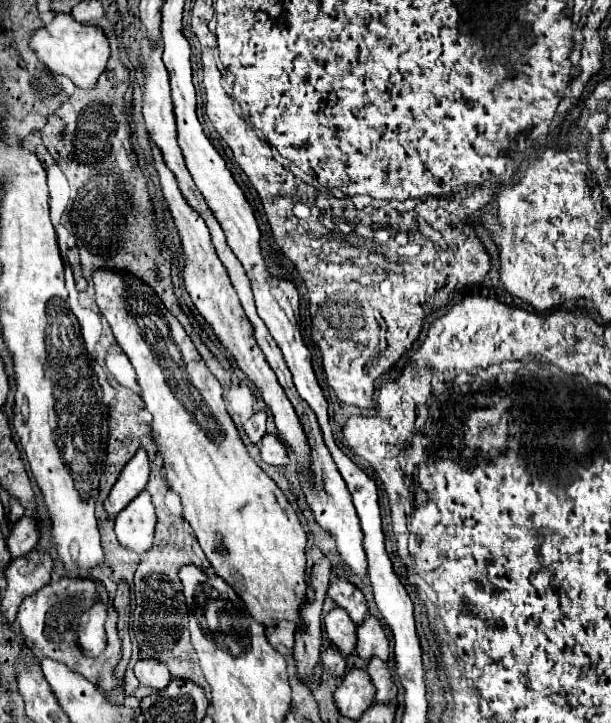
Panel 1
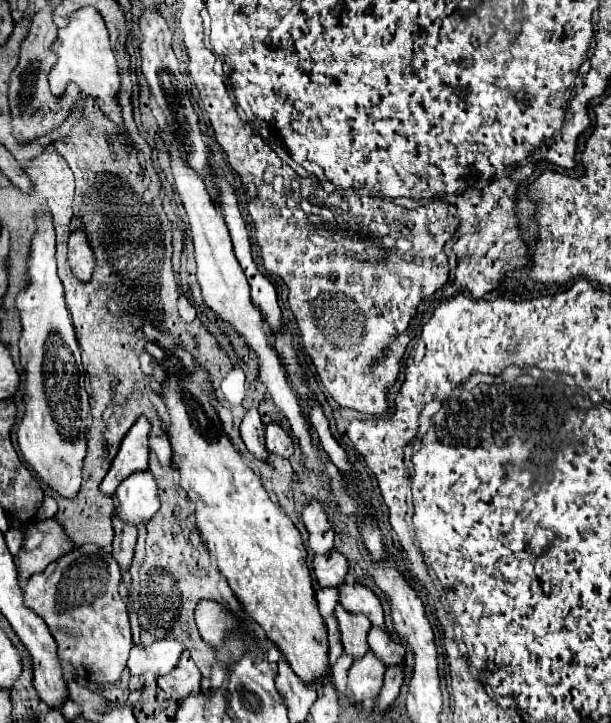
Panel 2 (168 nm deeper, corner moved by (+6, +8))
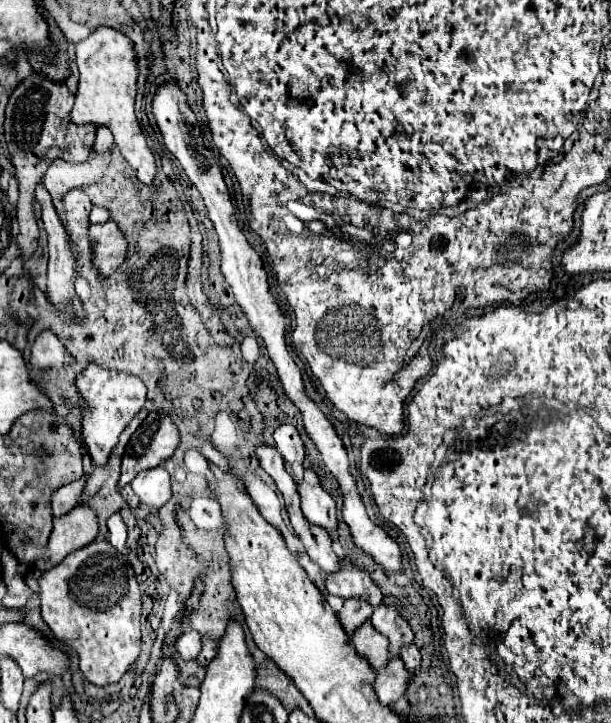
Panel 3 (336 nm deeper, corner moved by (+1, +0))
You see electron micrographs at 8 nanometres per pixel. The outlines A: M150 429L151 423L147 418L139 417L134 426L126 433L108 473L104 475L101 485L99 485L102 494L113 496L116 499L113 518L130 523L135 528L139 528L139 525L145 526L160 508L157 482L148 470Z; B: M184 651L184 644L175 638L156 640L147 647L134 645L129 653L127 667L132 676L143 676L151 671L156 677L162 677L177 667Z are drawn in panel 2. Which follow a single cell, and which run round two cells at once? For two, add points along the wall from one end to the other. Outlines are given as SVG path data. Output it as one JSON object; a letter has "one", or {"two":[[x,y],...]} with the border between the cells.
{"A":{"two":[[147,470],[140,470],[130,474],[115,489],[114,496]]},"B":"one"}

